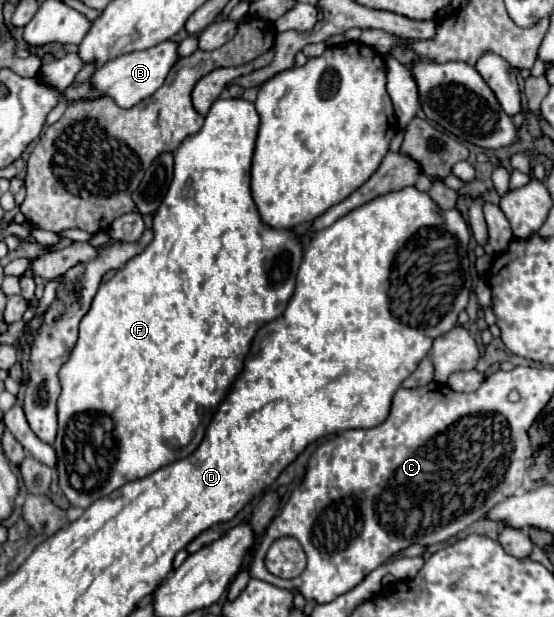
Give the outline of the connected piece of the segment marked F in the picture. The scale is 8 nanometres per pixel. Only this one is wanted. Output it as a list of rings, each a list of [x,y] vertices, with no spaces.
[[[217,99],[207,117],[205,125],[199,133],[189,135],[175,151],[175,175],[169,185],[169,191],[165,199],[161,201],[161,207],[157,209],[153,217],[153,241],[133,259],[129,259],[109,281],[105,281],[89,309],[89,313],[81,319],[79,325],[79,341],[75,349],[69,355],[69,361],[61,367],[59,379],[61,379],[61,395],[57,401],[59,409],[59,431],[55,439],[55,451],[57,451],[57,473],[59,473],[59,485],[65,497],[73,507],[89,507],[93,499],[99,499],[101,495],[113,493],[117,487],[141,479],[145,475],[151,475],[153,471],[183,459],[191,455],[199,443],[203,441],[205,429],[211,423],[217,407],[223,403],[223,399],[229,395],[231,385],[235,383],[237,375],[243,371],[245,355],[251,349],[253,337],[265,323],[277,319],[283,315],[293,289],[295,289],[295,277],[297,269],[303,259],[303,245],[301,239],[289,231],[289,229],[275,229],[261,221],[261,215],[255,207],[255,201],[251,197],[251,157],[255,149],[259,129],[259,115],[255,111],[255,105],[245,99]]]

